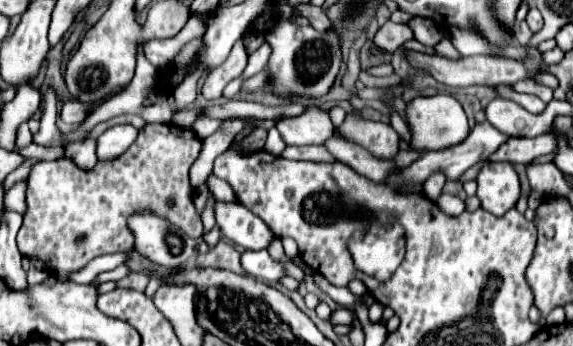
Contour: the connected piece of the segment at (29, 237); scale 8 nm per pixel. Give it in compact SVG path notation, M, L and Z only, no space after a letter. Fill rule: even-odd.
M145 124L139 130L139 138L131 148L111 162L97 162L93 170L81 170L73 160L61 158L53 162L37 162L31 166L27 178L27 214L17 234L17 246L23 256L35 258L47 266L59 282L69 282L69 276L85 268L95 256L133 250L135 236L127 230L127 220L135 212L155 212L155 216L165 216L167 222L181 228L191 238L201 238L203 226L201 218L193 206L193 190L189 186L189 168L199 156L201 138L189 130L177 128L173 124ZM173 198L173 206L167 206L167 200ZM83 234L85 240L77 244L77 236Z

